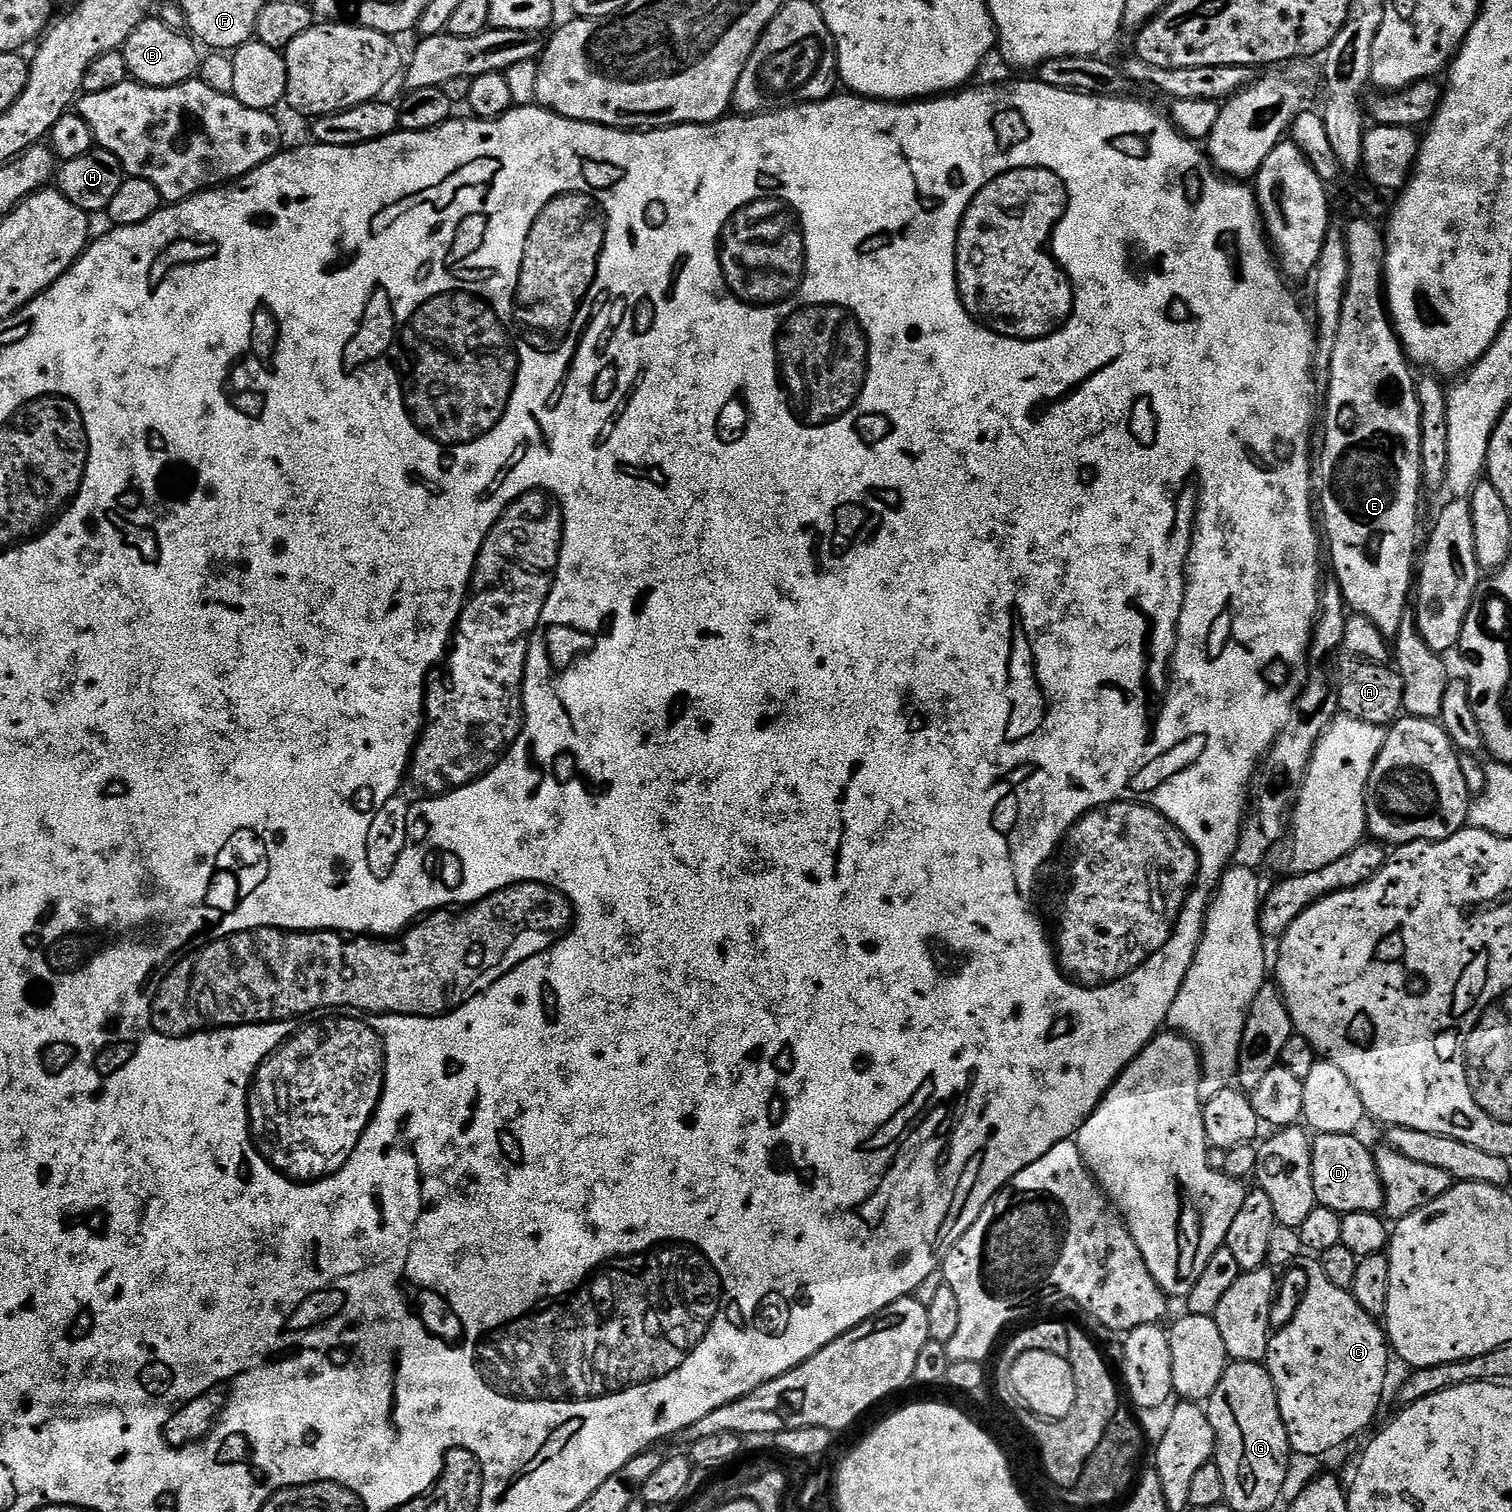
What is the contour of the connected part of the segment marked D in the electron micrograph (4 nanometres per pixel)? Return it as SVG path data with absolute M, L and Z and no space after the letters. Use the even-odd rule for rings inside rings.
M1319 1134L1312 1140L1314 1194L1319 1207L1341 1214L1379 1213L1383 1209L1384 1187L1376 1169L1376 1157L1373 1149L1368 1149L1358 1137L1356 1134Z

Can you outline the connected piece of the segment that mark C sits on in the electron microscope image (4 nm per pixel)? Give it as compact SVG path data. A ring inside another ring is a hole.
M1312 1258L1312 1261L1305 1266L1304 1272L1308 1275L1308 1289L1304 1292L1304 1297L1300 1300L1300 1305L1296 1308L1296 1313L1292 1316L1292 1321L1284 1329L1273 1331L1268 1341L1268 1359L1266 1367L1272 1376L1274 1390L1278 1398L1278 1406L1282 1414L1282 1422L1288 1431L1288 1447L1293 1453L1301 1452L1304 1456L1320 1456L1323 1452L1332 1452L1335 1448L1340 1448L1347 1442L1351 1436L1356 1436L1372 1419L1376 1416L1380 1404L1384 1400L1383 1383L1386 1382L1387 1354L1390 1351L1390 1345L1386 1339L1386 1332L1383 1327L1378 1325L1377 1317L1366 1314L1362 1306L1352 1297L1351 1291L1347 1288L1334 1286L1330 1278L1326 1278L1326 1270L1322 1270L1319 1259Z

